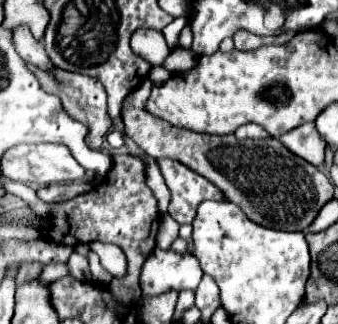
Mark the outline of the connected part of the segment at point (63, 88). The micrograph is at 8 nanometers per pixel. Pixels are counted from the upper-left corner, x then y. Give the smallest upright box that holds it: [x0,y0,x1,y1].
[29,65,111,149]

